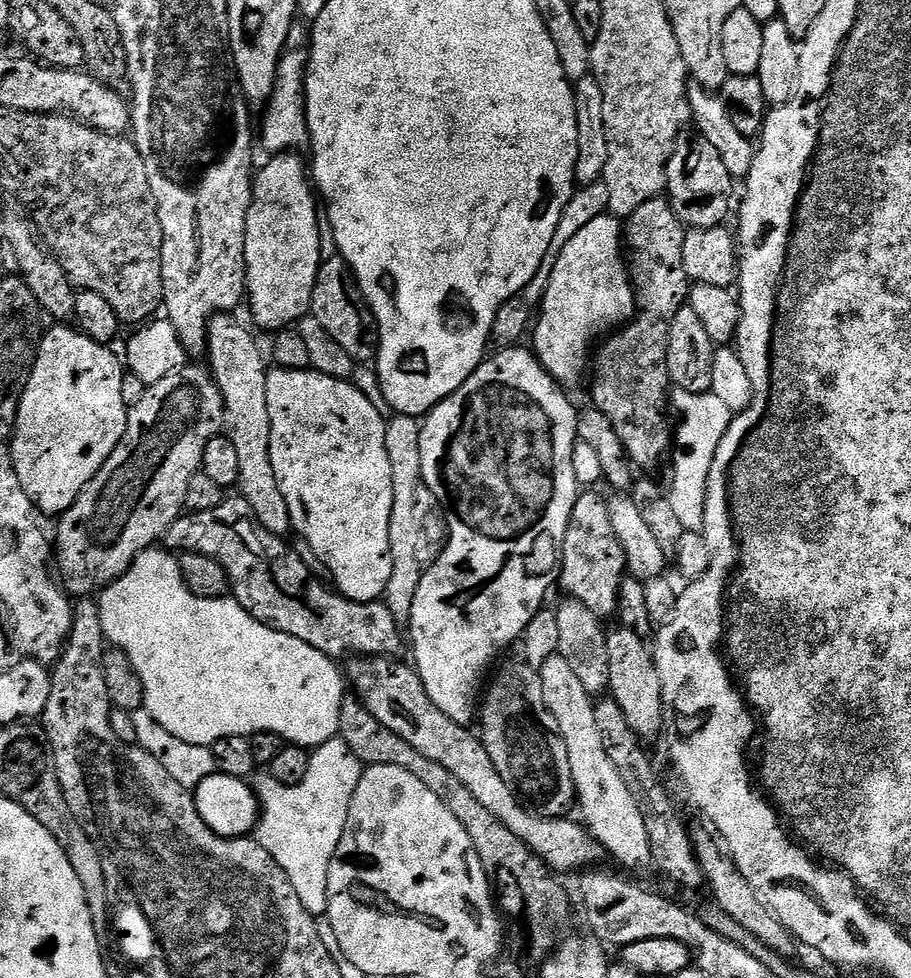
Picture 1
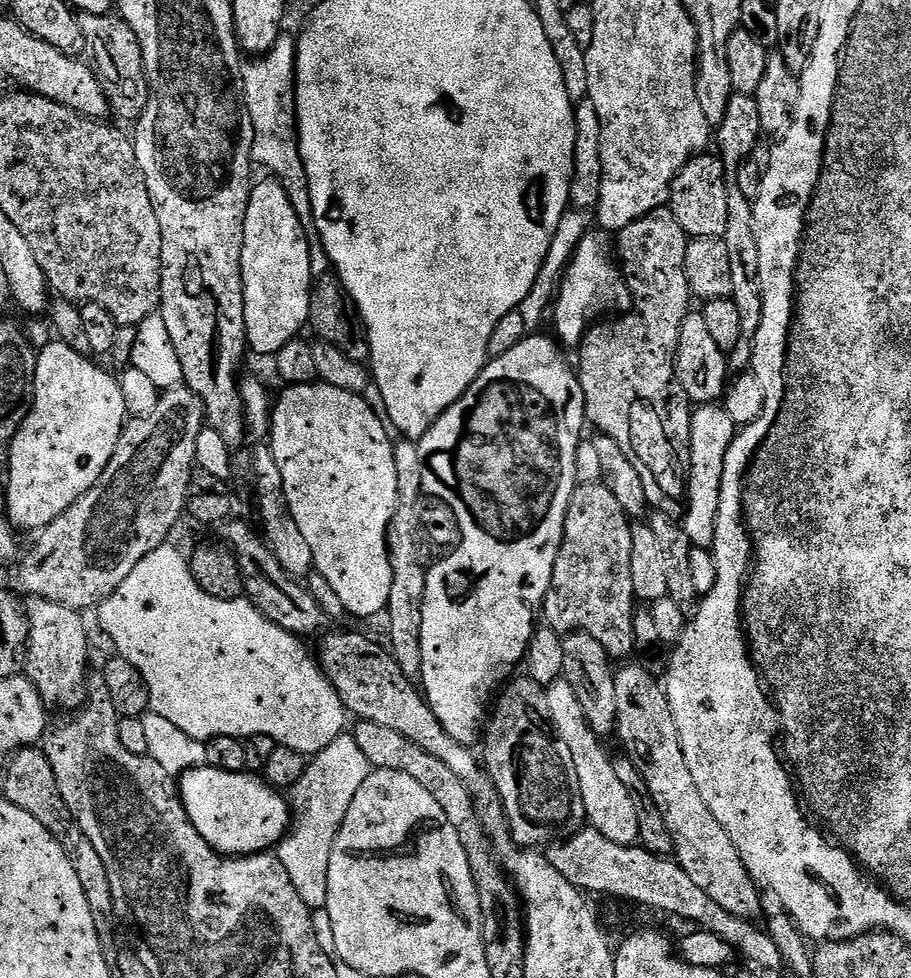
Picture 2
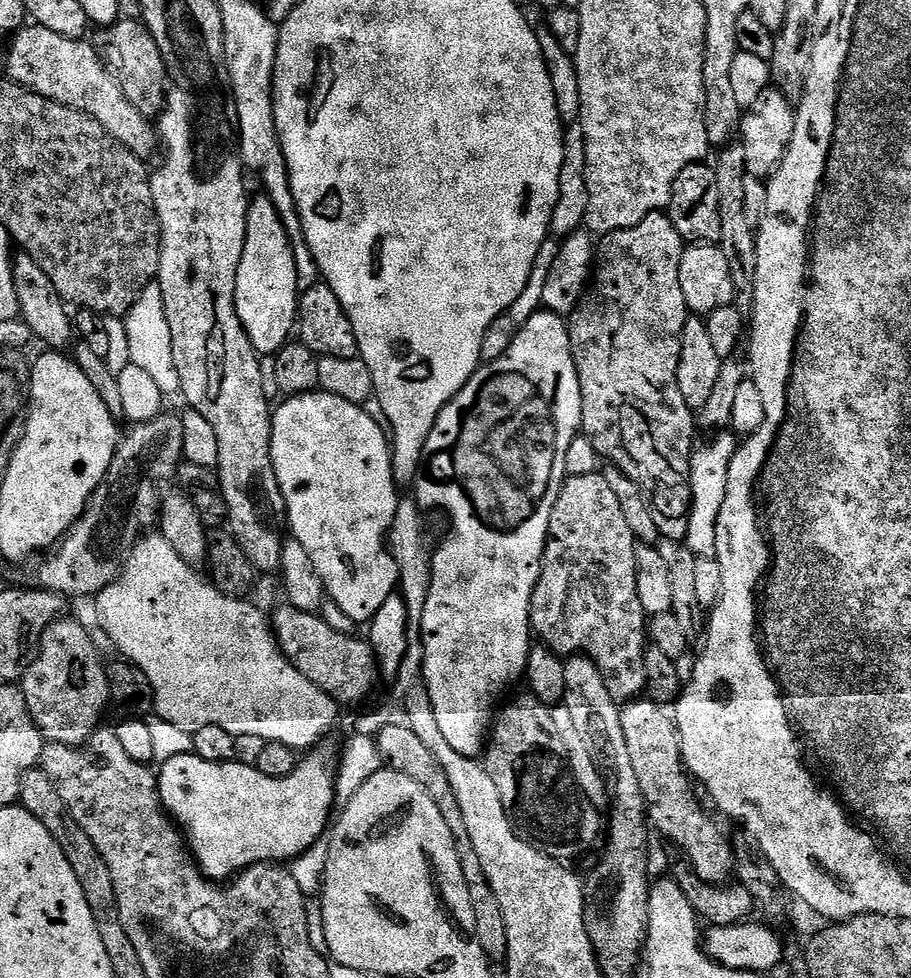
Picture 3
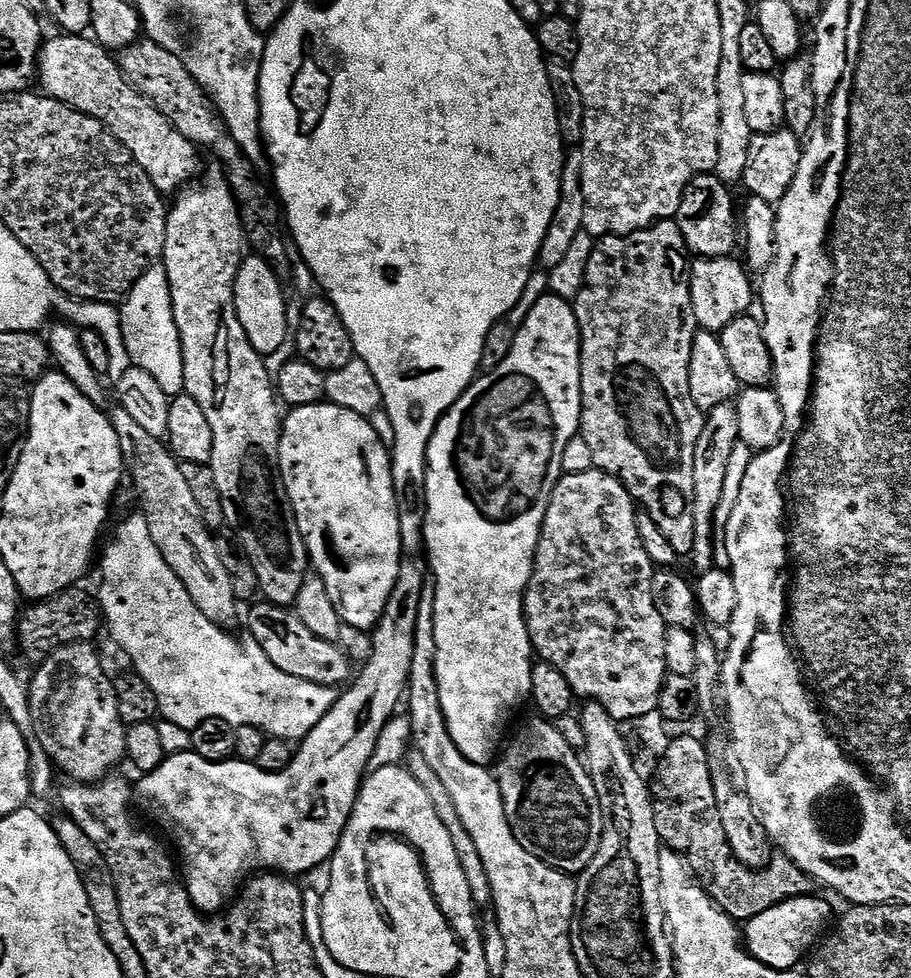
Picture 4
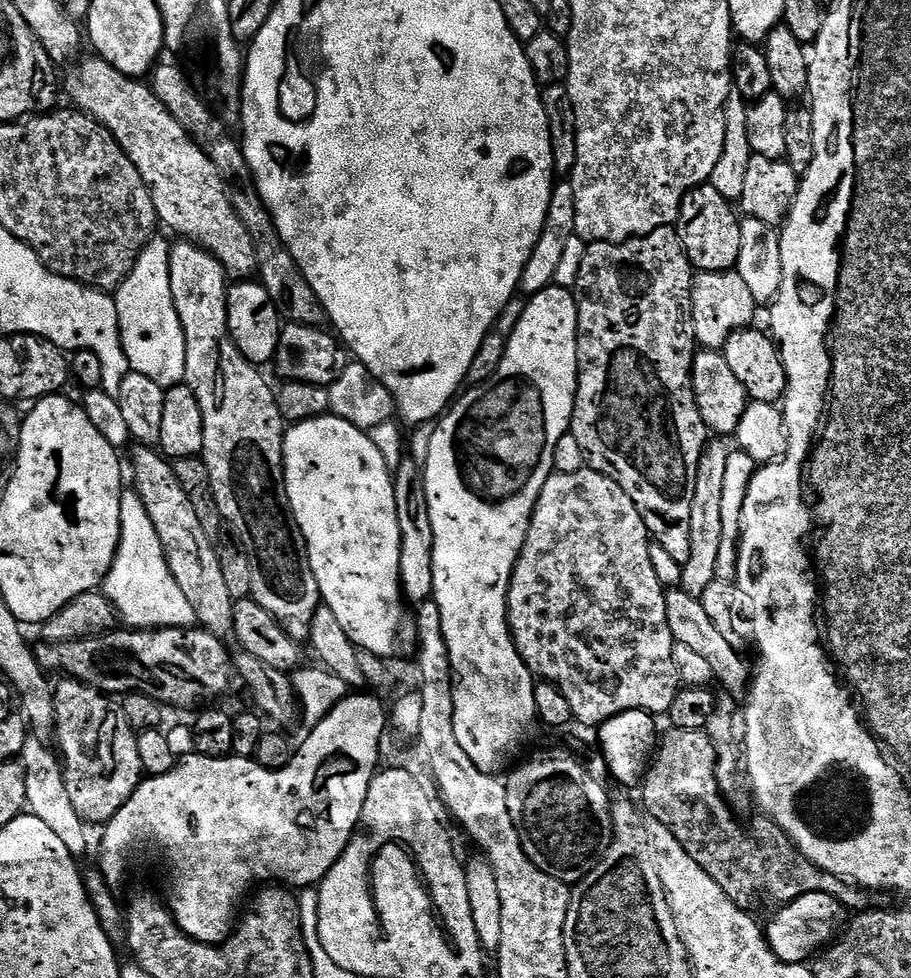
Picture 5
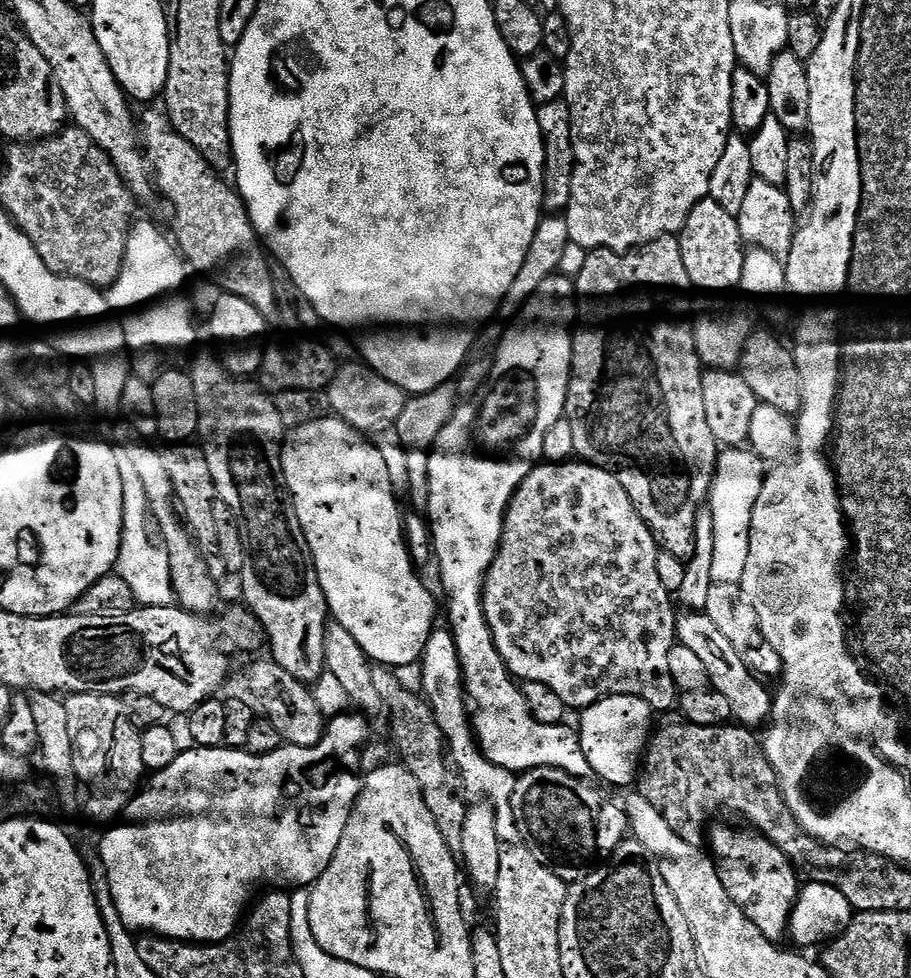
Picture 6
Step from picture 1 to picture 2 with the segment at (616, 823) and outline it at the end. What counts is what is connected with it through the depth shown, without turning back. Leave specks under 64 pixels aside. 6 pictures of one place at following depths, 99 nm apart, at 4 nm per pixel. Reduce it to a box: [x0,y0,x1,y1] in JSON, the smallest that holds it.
[544,679,640,846]

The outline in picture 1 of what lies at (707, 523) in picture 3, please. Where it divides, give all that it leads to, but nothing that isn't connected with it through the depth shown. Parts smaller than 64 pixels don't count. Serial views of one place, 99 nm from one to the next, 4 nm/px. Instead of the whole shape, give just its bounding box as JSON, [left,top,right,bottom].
[670,390,734,532]

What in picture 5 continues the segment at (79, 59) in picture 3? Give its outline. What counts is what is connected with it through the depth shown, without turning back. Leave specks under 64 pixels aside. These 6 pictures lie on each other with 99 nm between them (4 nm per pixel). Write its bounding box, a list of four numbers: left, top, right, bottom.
[66,59,255,282]

